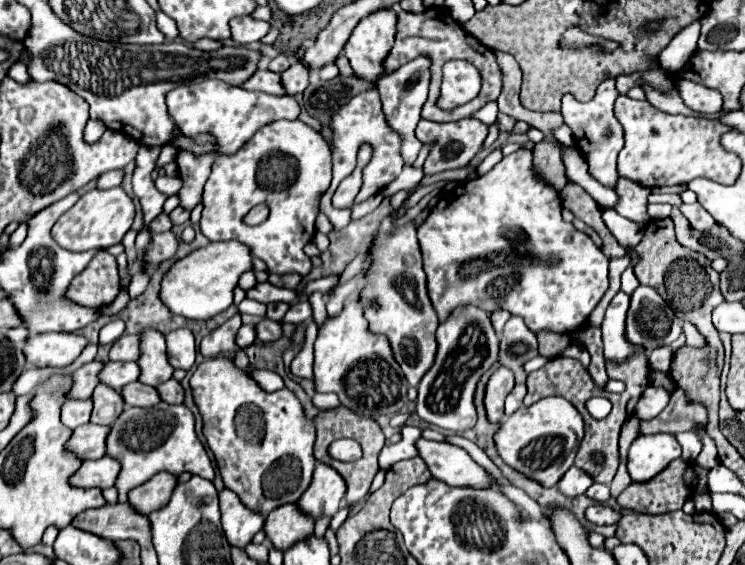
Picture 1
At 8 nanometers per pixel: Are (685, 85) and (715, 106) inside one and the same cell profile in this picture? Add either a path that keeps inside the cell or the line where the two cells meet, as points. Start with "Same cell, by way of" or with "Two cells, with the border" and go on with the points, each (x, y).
Same cell, by way of (710, 101)

